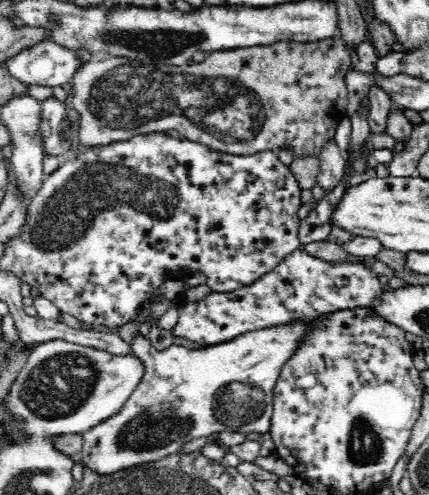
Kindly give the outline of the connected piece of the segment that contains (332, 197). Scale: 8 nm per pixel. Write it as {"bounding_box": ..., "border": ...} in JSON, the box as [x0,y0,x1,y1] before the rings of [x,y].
{"bounding_box":[298,182,343,244],"border":[[[340,182],[337,192],[326,192],[316,207],[302,220],[298,232],[301,244],[327,240],[335,222],[336,206],[340,204],[343,192],[343,182]]]}

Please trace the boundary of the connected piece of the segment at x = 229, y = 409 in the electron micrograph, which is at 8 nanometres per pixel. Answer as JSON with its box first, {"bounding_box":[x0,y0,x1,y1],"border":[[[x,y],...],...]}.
{"bounding_box":[80,312,331,475],"border":[[[324,312],[323,315],[316,315],[315,317],[302,317],[301,319],[300,319],[300,317],[298,317],[298,318],[292,319],[290,322],[280,323],[279,325],[260,327],[258,330],[253,330],[250,332],[245,332],[244,334],[240,334],[236,338],[229,340],[228,342],[221,342],[220,344],[213,344],[213,345],[203,345],[202,348],[200,348],[200,349],[190,349],[190,348],[184,347],[182,345],[172,344],[168,348],[166,348],[162,351],[158,351],[158,350],[156,350],[156,348],[154,346],[152,346],[152,344],[150,343],[150,339],[148,339],[148,337],[142,336],[142,333],[136,334],[136,336],[134,336],[134,338],[132,338],[132,340],[130,340],[129,347],[130,347],[130,350],[132,353],[134,353],[135,355],[138,355],[138,357],[140,357],[142,359],[142,361],[144,361],[144,363],[146,363],[146,374],[144,374],[144,377],[142,378],[142,382],[140,382],[140,384],[138,384],[138,388],[136,390],[134,390],[134,394],[132,394],[132,396],[130,396],[129,400],[126,401],[125,405],[122,406],[122,408],[118,411],[118,414],[114,414],[114,416],[107,418],[105,422],[102,422],[101,424],[98,424],[97,426],[94,426],[94,428],[91,429],[88,433],[84,433],[82,435],[85,442],[83,445],[83,450],[80,453],[80,455],[82,457],[81,464],[84,466],[90,466],[91,468],[93,468],[93,470],[95,472],[99,472],[99,474],[108,475],[108,474],[112,474],[112,472],[118,472],[118,470],[122,470],[122,468],[130,468],[132,466],[136,466],[138,464],[144,463],[144,462],[156,462],[156,461],[163,460],[165,457],[170,456],[170,454],[175,454],[176,452],[178,452],[178,450],[180,450],[180,448],[184,448],[184,446],[186,446],[186,444],[188,444],[188,442],[192,442],[193,438],[198,438],[198,439],[200,439],[202,437],[206,437],[206,438],[213,437],[214,438],[219,433],[222,433],[222,432],[241,433],[244,435],[250,434],[250,432],[256,432],[259,434],[269,432],[269,428],[272,425],[272,416],[274,416],[274,399],[272,399],[273,394],[274,394],[273,390],[274,390],[274,386],[276,386],[276,384],[278,382],[278,378],[280,378],[280,374],[282,374],[282,368],[284,368],[284,364],[286,364],[286,362],[289,362],[290,358],[292,358],[292,356],[294,356],[294,354],[296,354],[296,352],[298,352],[298,348],[300,348],[300,346],[302,346],[302,344],[304,344],[304,338],[306,338],[306,336],[308,336],[308,334],[310,334],[310,332],[312,332],[312,330],[314,330],[314,328],[316,328],[316,324],[318,324],[318,322],[321,322],[322,325],[325,325],[326,313],[331,313],[331,312]]]}

